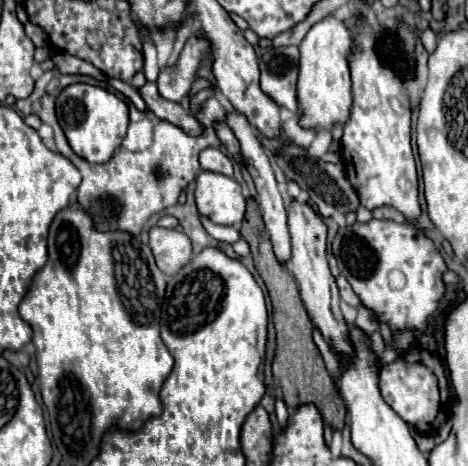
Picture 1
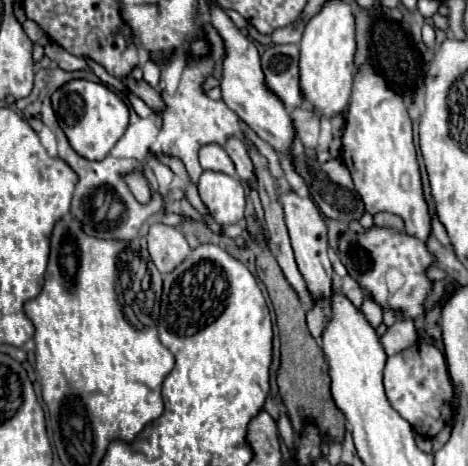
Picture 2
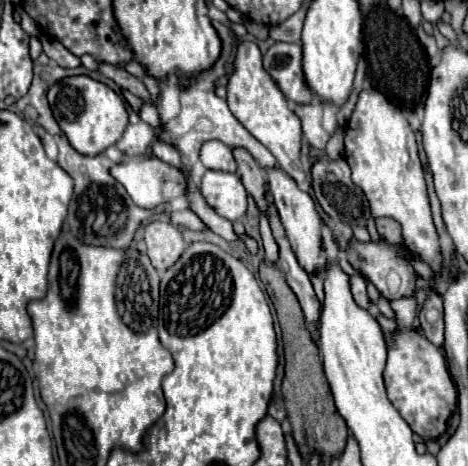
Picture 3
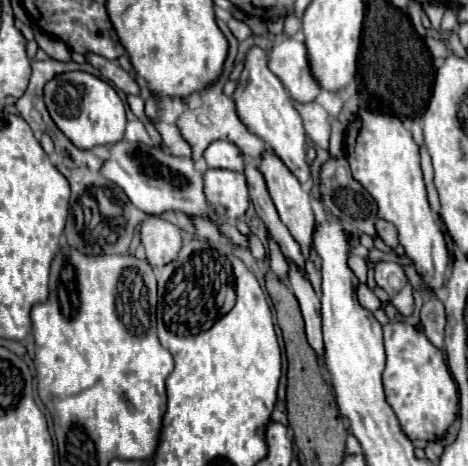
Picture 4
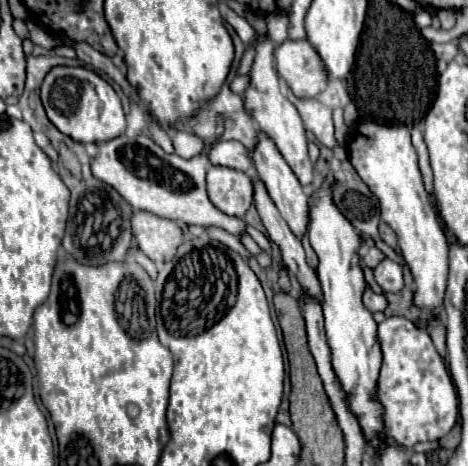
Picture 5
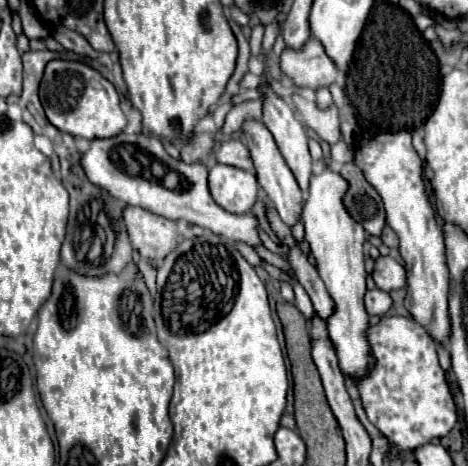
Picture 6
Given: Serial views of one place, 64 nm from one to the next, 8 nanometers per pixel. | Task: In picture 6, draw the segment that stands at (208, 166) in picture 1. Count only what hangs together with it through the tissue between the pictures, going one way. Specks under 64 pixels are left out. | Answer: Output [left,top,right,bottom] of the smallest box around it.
[216,138,254,172]

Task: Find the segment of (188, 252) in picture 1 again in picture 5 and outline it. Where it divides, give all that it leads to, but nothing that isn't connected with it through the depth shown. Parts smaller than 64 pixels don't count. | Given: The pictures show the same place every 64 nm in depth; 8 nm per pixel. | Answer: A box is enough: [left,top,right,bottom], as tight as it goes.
[132,210,182,262]

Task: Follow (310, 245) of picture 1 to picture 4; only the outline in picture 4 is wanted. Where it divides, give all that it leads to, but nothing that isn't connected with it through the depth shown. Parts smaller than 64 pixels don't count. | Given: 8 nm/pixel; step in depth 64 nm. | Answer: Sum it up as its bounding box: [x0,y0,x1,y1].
[258,148,316,256]

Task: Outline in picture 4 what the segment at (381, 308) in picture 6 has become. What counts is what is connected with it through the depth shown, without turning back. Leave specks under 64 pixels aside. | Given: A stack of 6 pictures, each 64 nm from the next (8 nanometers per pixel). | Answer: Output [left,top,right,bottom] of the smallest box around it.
[358,284,382,312]

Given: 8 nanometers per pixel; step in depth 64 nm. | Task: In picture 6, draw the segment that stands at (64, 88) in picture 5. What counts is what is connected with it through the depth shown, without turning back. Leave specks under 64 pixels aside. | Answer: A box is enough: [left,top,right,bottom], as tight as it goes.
[40,60,126,140]

